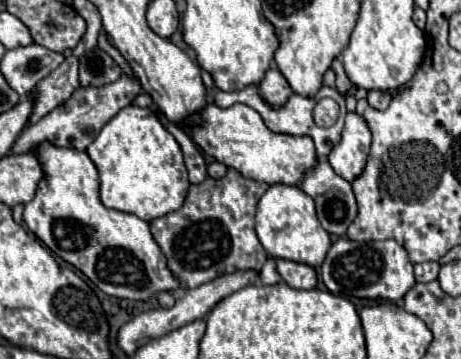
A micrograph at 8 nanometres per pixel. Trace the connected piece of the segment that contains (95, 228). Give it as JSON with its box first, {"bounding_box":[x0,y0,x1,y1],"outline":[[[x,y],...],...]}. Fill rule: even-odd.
{"bounding_box":[23,142,181,302],"outline":[[[45,142],[35,150],[35,154],[39,156],[47,178],[39,182],[35,198],[24,205],[23,222],[47,248],[51,248],[59,258],[81,270],[99,290],[109,296],[147,302],[159,292],[175,292],[181,288],[179,278],[167,268],[165,254],[161,254],[161,248],[157,246],[149,224],[135,214],[103,208],[99,200],[97,168],[87,152],[57,148]],[[67,220],[73,220],[75,224],[85,228],[85,242],[77,244],[75,250],[61,248],[59,240],[53,234],[55,224]],[[137,280],[147,282],[145,294],[133,286]]]}

